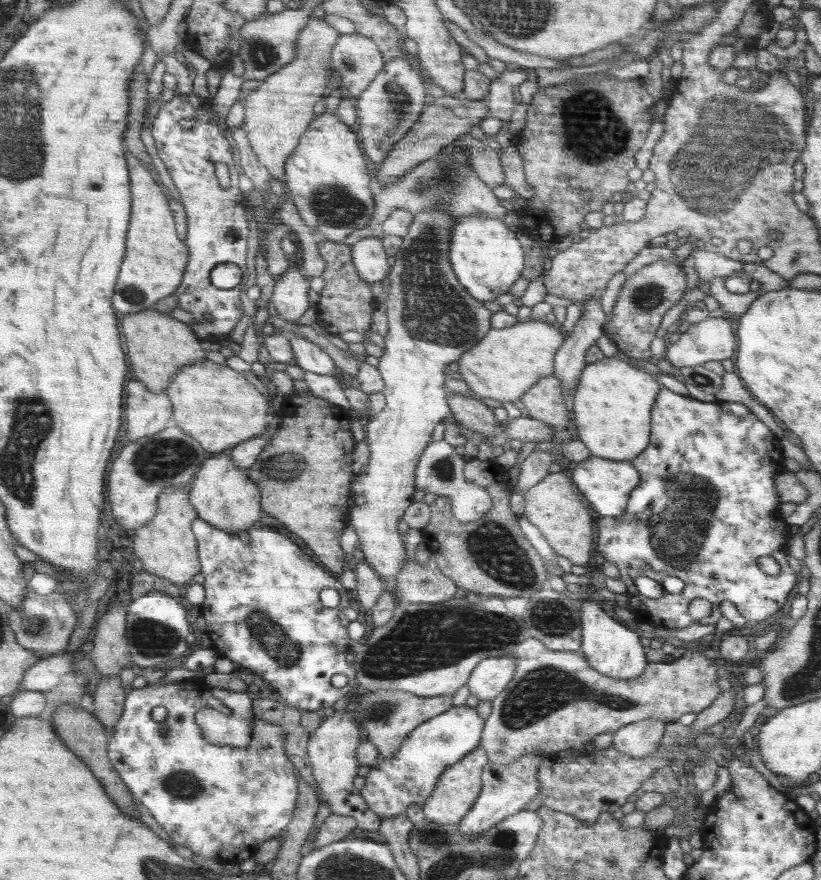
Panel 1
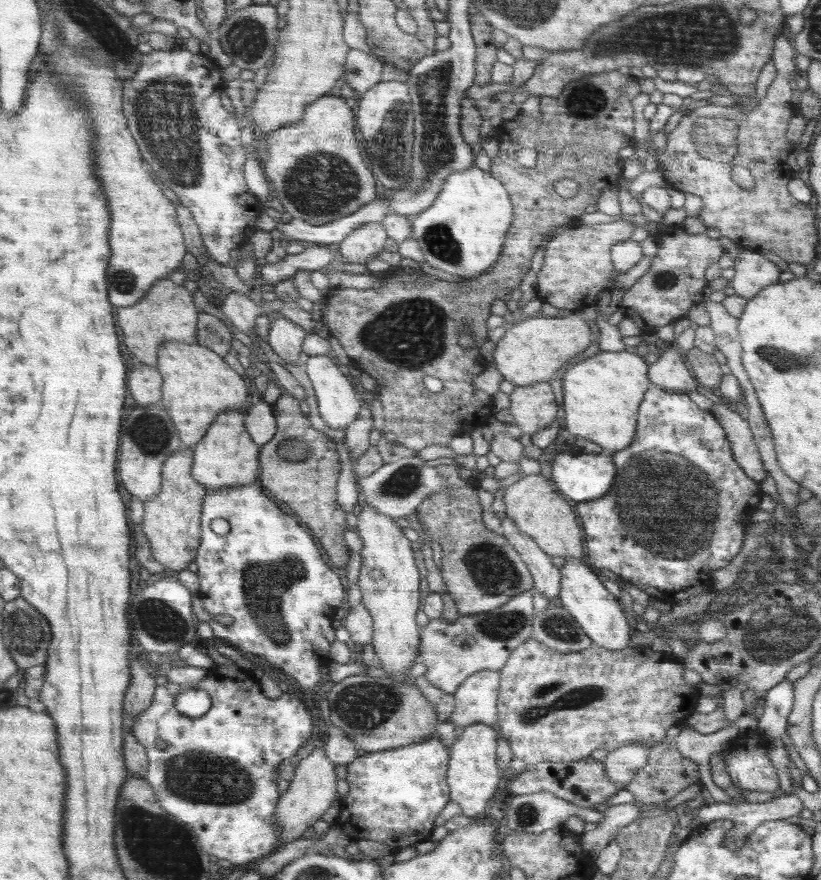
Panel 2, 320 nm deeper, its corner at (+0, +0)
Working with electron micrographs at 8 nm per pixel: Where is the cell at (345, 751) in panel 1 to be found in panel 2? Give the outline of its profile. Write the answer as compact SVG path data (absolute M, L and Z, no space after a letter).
M319 742L316 750L313 750L306 758L299 762L286 793L279 798L278 808L275 810L275 822L281 830L279 847L289 843L320 820L324 813L331 808L331 804L338 796L336 791L336 764L325 755L324 744Z

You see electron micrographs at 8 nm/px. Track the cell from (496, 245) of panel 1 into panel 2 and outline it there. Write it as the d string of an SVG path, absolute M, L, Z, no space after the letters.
M475 164L463 171L452 171L434 202L420 214L411 217L410 238L418 242L424 260L430 266L460 278L480 276L495 265L504 248L506 230L510 228L510 220L514 220L514 204L510 204L510 199L510 193L504 186L504 182L493 177L488 171L481 170Z

